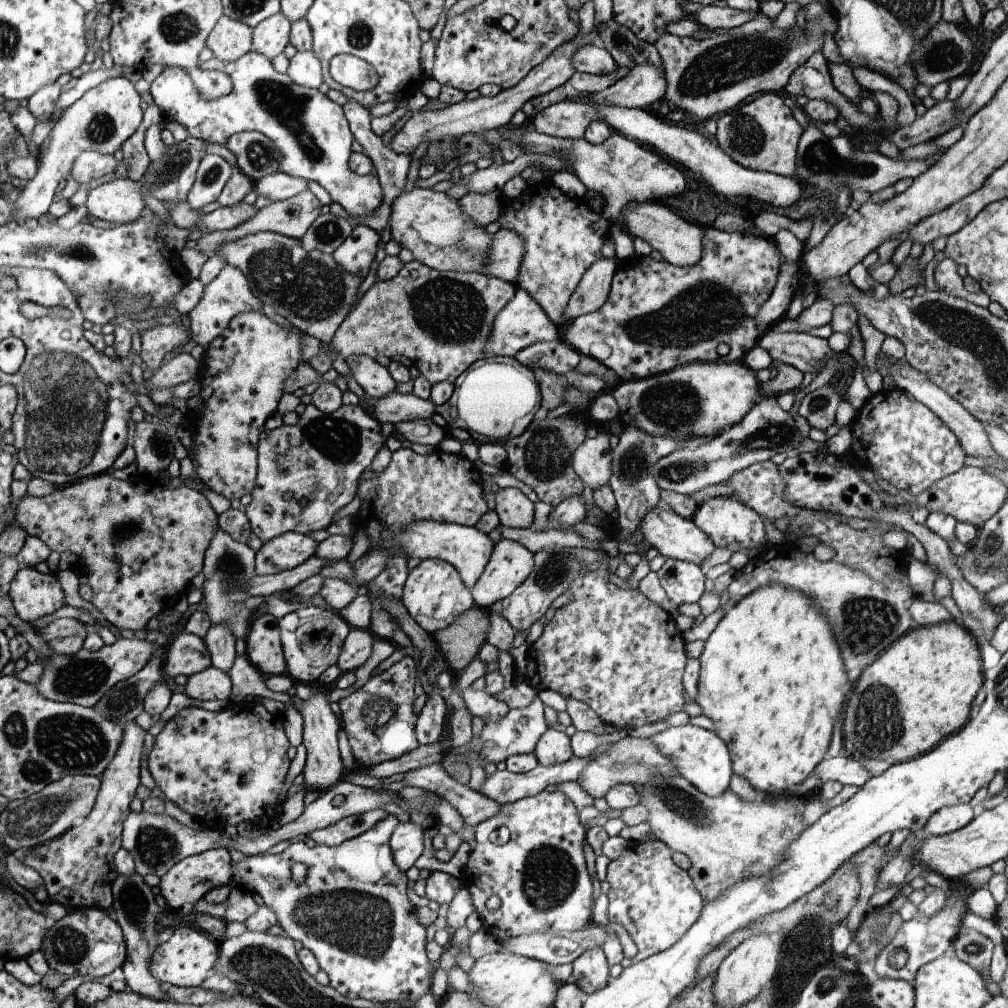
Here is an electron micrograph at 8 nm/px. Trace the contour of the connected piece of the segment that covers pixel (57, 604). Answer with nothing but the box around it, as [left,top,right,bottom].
[8,567,65,622]

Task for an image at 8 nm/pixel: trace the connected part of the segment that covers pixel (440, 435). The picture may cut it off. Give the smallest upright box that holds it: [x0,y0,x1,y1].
[394,419,449,448]

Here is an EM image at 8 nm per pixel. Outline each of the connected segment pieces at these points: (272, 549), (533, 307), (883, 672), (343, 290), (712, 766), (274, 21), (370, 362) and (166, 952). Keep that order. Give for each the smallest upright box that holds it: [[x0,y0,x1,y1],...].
[[255,532,318,576],[484,289,560,356],[844,620,983,765],[216,231,363,346],[650,723,732,796],[252,14,292,60],[346,356,397,398],[150,926,218,987]]

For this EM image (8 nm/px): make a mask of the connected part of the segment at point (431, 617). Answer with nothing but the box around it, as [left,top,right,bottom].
[401,559,476,635]

